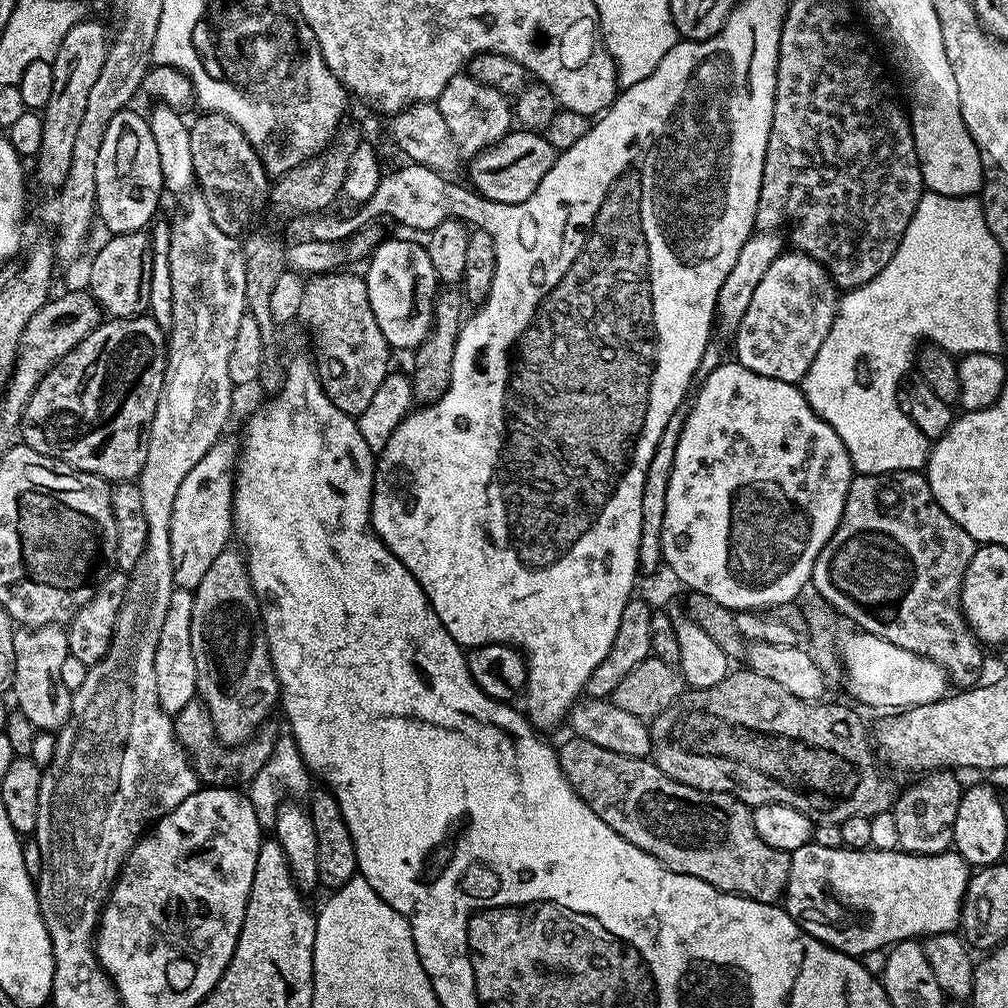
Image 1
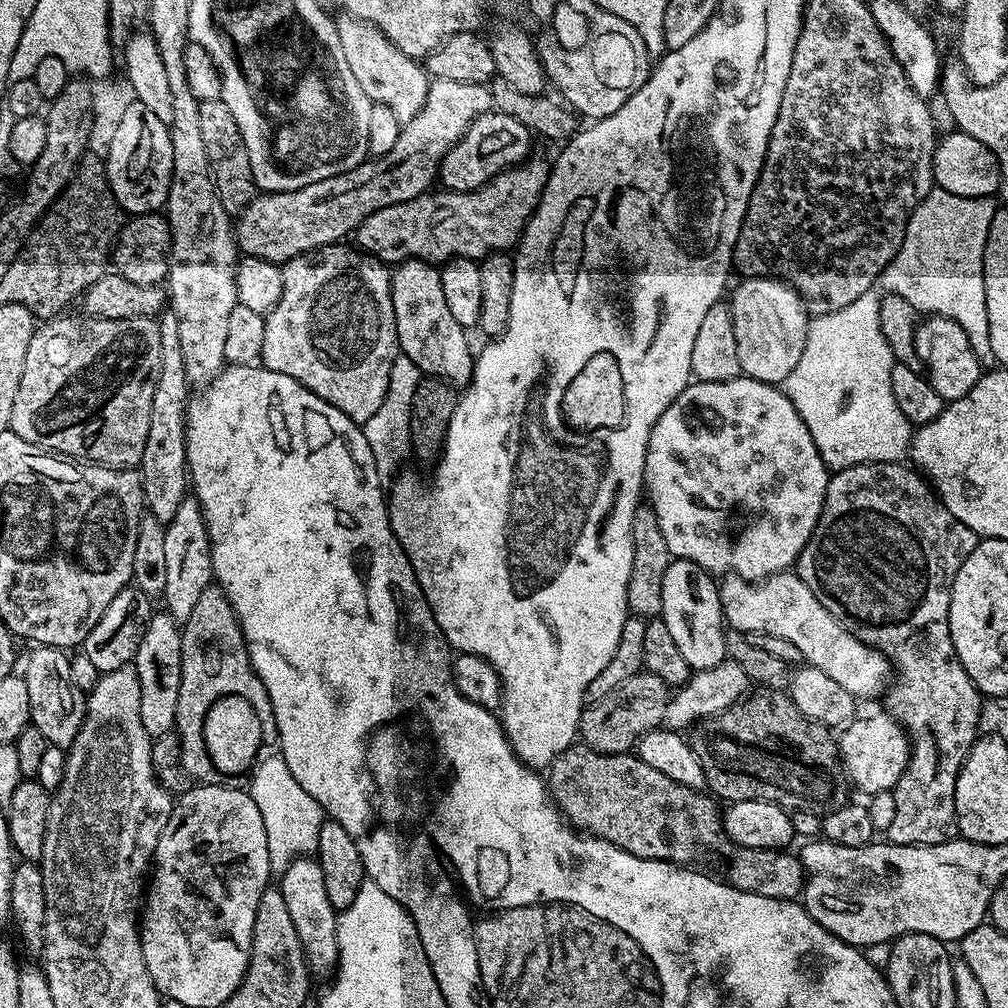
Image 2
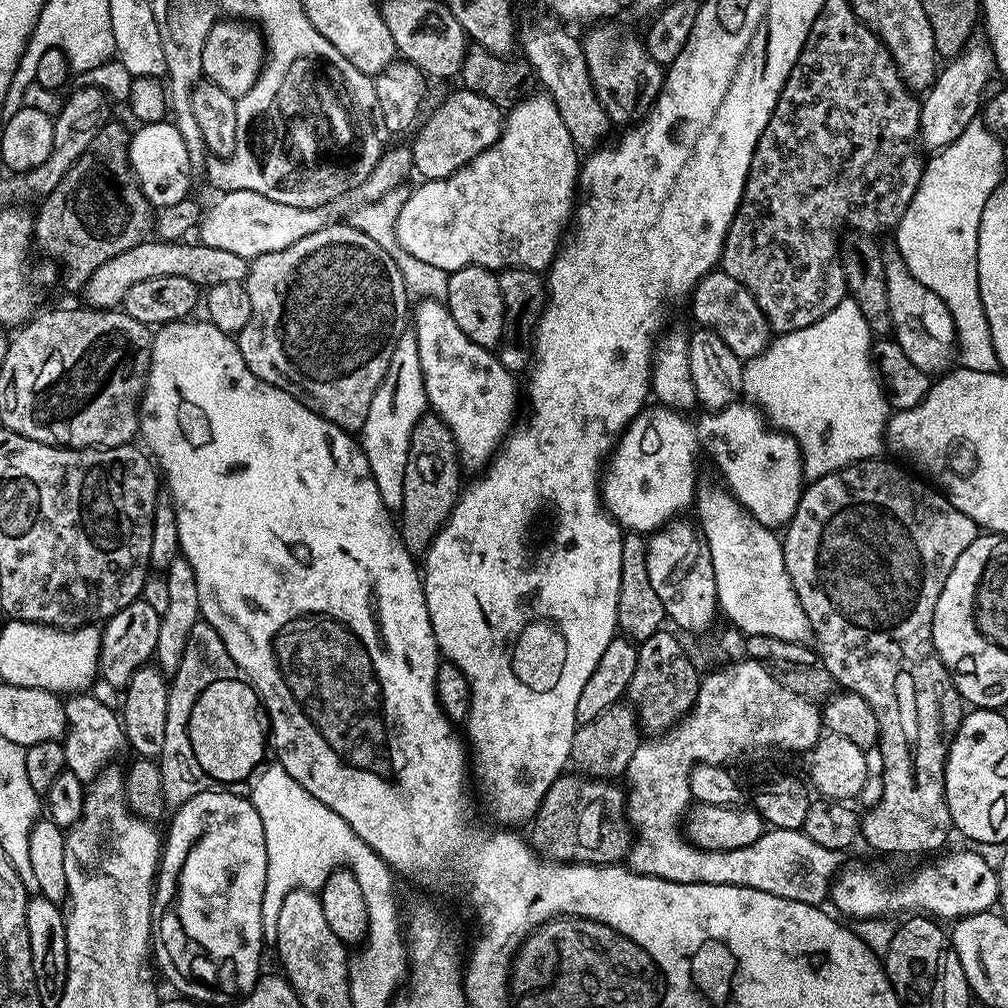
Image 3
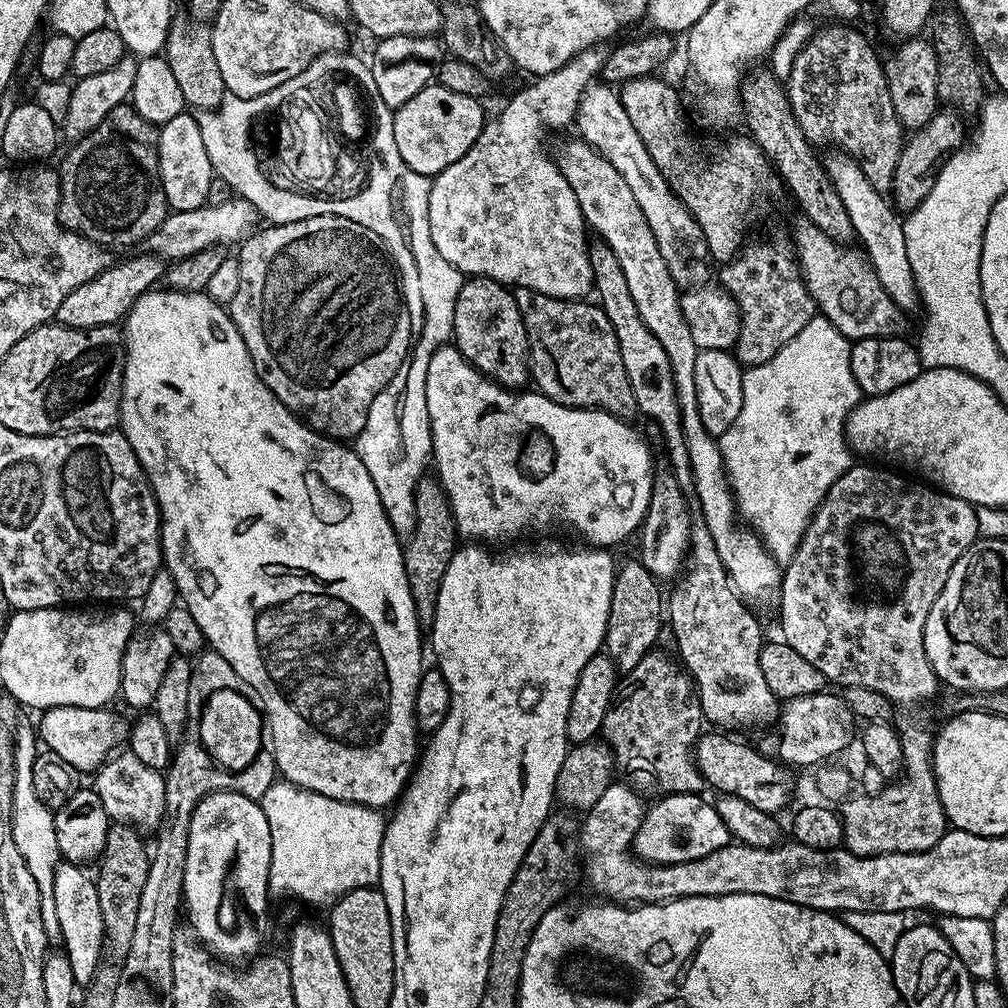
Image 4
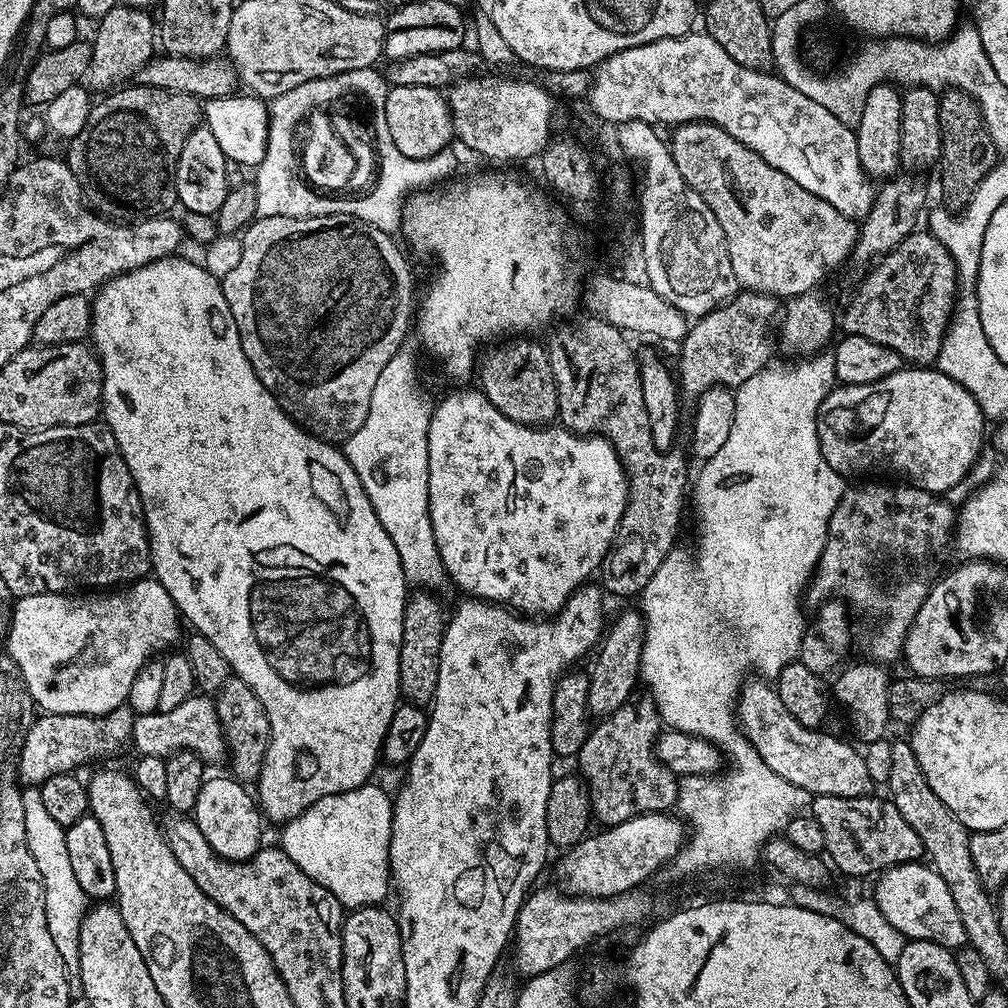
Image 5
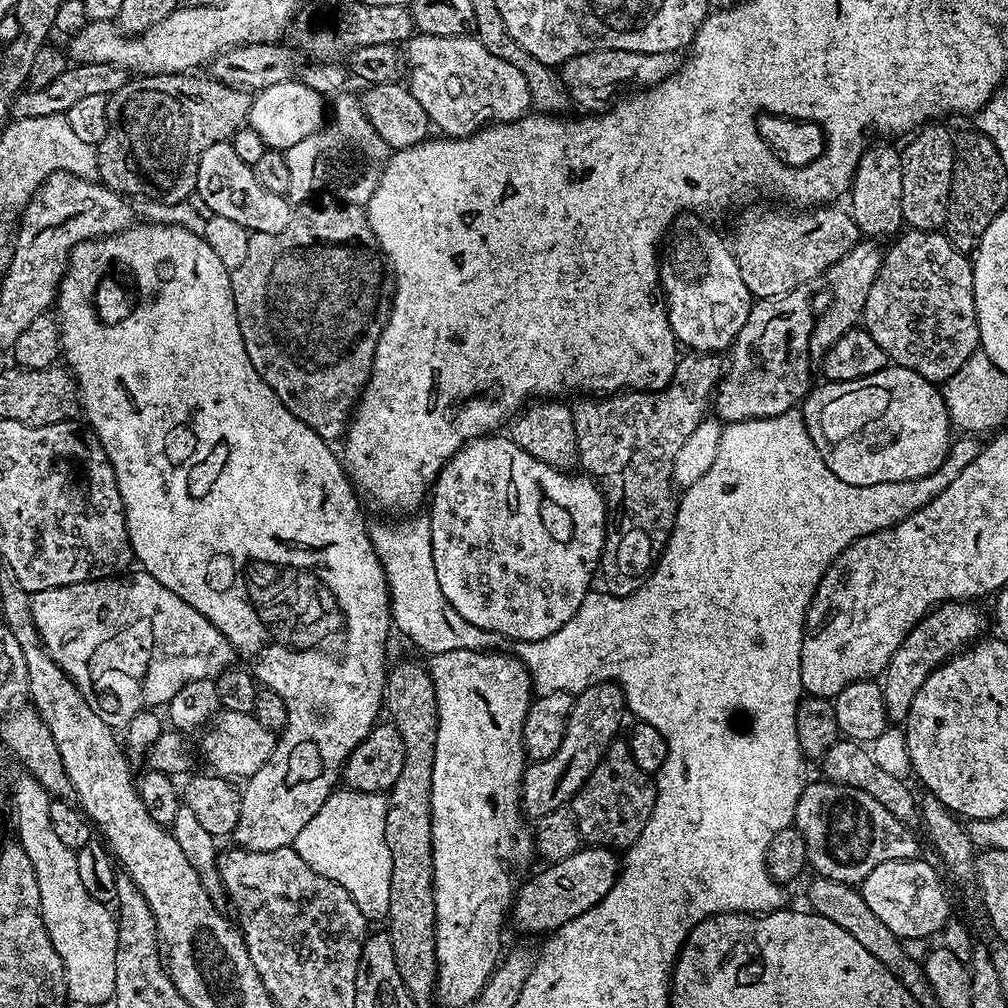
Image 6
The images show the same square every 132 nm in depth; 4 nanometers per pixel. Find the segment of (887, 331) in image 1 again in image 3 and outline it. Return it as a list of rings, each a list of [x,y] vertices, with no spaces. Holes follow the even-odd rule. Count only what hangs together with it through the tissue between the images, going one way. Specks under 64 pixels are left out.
[[[983,119],[972,120],[953,144],[939,149],[933,155],[936,157],[925,163],[918,190],[910,206],[906,206],[906,214],[902,214],[900,223],[894,229],[894,247],[906,262],[910,274],[914,274],[922,286],[934,290],[944,300],[951,301],[948,309],[955,319],[959,363],[970,370],[983,372],[994,372],[1000,368],[998,354],[990,338],[990,322],[986,322],[986,310],[978,290],[978,230],[982,222],[982,206],[986,206],[986,198],[990,198],[990,194],[994,194],[996,187],[1005,179],[1004,148],[1000,143],[1001,137]],[[846,298],[830,314],[818,318],[818,322],[777,335],[766,351],[743,361],[743,395],[759,407],[773,428],[787,432],[798,442],[804,453],[805,477],[828,476],[860,460],[879,457],[885,451],[890,408],[872,359],[873,343],[874,337],[870,326],[866,326],[866,318],[862,318],[862,310]]]

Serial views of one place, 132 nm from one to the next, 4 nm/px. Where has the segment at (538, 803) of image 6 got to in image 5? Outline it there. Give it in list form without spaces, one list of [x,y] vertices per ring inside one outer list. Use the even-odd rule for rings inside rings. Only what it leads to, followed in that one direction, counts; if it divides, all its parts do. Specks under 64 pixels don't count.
[[[639,611],[624,612],[616,621],[607,625],[602,636],[600,653],[596,656],[592,668],[588,672],[590,682],[590,698],[588,710],[593,717],[603,718],[614,714],[618,706],[632,699],[640,680],[640,659],[644,645],[644,618]]]

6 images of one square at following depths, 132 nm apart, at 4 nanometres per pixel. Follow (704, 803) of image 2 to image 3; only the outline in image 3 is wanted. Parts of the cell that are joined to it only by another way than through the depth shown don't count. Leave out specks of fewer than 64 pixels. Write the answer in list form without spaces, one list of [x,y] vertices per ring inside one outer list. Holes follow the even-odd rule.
[[[562,774],[546,790],[540,808],[531,821],[530,843],[539,855],[566,864],[620,864],[627,857],[628,849],[634,843],[634,829],[628,823],[626,811],[626,792],[619,783],[608,778],[593,778],[583,774],[568,776]]]

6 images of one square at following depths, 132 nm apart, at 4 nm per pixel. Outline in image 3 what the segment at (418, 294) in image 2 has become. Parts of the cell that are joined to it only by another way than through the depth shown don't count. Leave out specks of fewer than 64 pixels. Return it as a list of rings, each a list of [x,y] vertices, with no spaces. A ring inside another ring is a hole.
[[[424,298],[414,308],[414,331],[418,342],[418,362],[422,366],[424,389],[428,395],[431,411],[450,426],[450,434],[454,434],[456,449],[460,452],[460,463],[465,469],[483,469],[496,455],[513,427],[512,415],[516,412],[516,380],[517,377],[502,366],[499,355],[495,351],[478,346],[462,334],[458,322],[450,314],[447,303],[436,298]]]

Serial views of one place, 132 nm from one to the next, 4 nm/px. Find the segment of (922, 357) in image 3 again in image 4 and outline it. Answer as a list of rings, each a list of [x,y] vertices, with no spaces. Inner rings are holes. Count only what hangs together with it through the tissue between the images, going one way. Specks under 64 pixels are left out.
[[[840,150],[833,152],[836,153],[826,160],[828,177],[832,180],[834,190],[842,198],[842,206],[846,206],[846,214],[850,214],[850,222],[854,222],[856,240],[862,245],[864,255],[876,271],[878,282],[899,308],[909,310],[915,304],[919,305],[922,296],[918,291],[918,272],[914,267],[913,253],[906,246],[901,213],[889,203],[885,193],[870,186],[870,178],[862,174],[862,170],[851,156]]]

